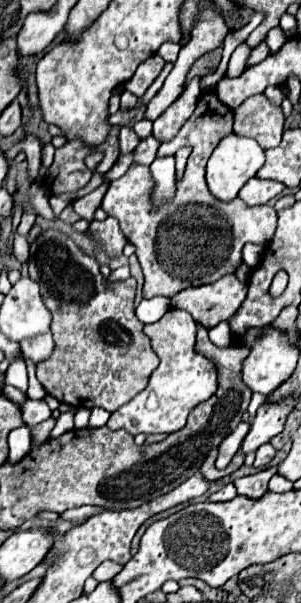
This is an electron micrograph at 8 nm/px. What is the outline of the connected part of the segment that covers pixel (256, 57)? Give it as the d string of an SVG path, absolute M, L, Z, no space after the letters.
M262 42L258 48L254 48L254 50L250 52L250 58L246 60L246 68L250 68L250 66L254 66L254 64L262 62L266 56L268 56L268 50L266 50L266 44Z

